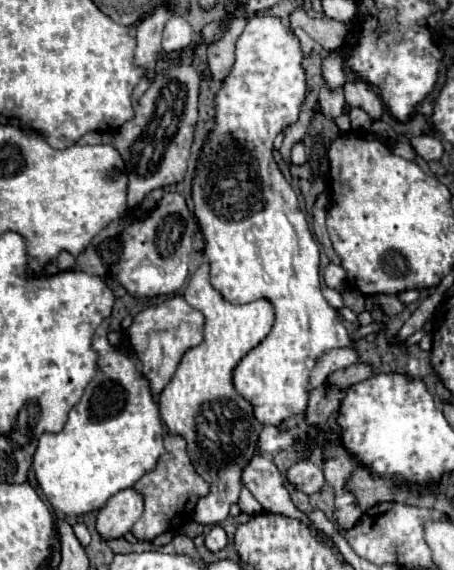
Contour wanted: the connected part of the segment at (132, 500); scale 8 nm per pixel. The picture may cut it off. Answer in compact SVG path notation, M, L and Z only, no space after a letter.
M133 487L115 493L97 515L97 529L103 539L123 537L143 513L143 495Z

